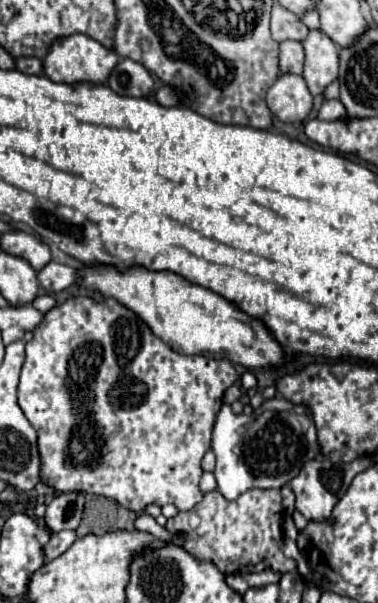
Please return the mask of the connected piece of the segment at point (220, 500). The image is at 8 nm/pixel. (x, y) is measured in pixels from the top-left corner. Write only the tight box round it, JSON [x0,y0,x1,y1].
[166,488,296,574]

